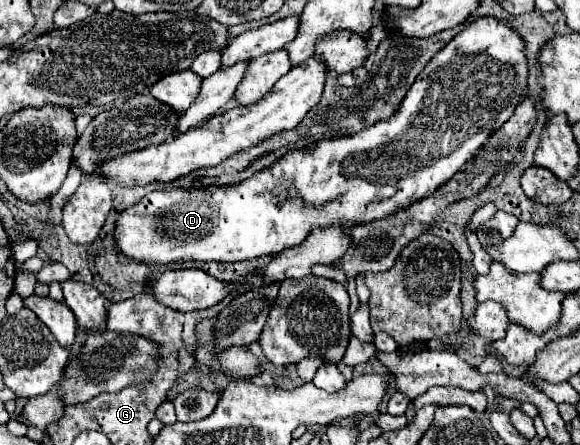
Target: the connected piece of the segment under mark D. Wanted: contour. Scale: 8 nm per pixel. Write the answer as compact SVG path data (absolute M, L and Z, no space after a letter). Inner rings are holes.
M476 18L424 66L404 96L400 110L396 110L392 118L376 122L374 126L346 138L320 140L308 148L292 150L272 164L272 168L254 174L238 186L168 188L150 192L140 204L120 214L114 234L116 246L122 254L138 262L236 262L298 246L306 240L310 230L332 226L334 222L366 224L392 216L396 210L408 208L410 204L436 192L458 170L462 170L464 164L474 158L474 154L478 154L492 132L514 114L522 90L526 88L526 76L528 66L524 56L524 40L512 28L494 18ZM450 112L452 116L458 116L454 124L450 120ZM294 198L300 198L304 208L312 208L314 212L298 212Z

